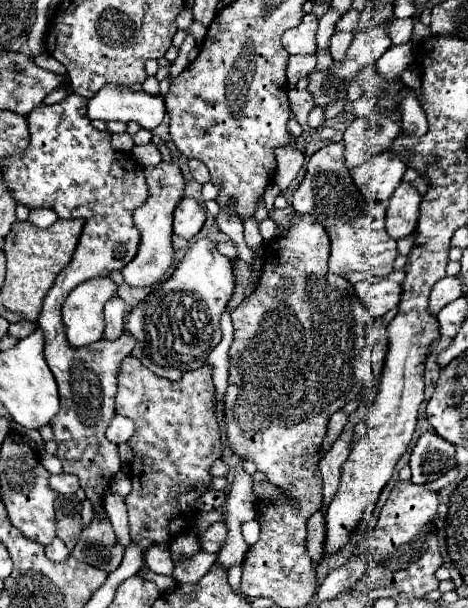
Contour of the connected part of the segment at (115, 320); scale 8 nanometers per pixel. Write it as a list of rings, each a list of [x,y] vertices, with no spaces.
[[[113,297],[105,305],[105,337],[103,339],[119,339],[125,329],[123,329],[123,319],[125,319],[125,303],[121,297]]]

